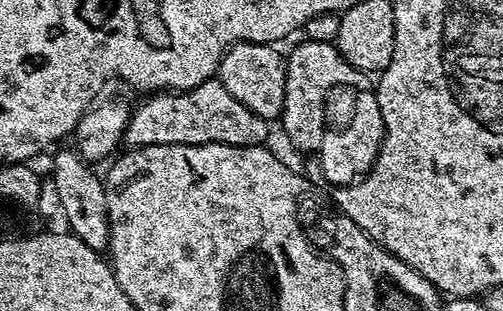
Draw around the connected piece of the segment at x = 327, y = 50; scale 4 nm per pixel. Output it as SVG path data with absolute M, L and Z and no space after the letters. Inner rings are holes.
M305 40L294 50L288 53L287 63L287 94L285 95L285 105L279 117L279 124L285 127L285 136L298 148L301 154L309 154L309 116L313 116L313 84L357 84L357 80L361 80L366 73L355 70L355 66L351 66L346 60L338 54L333 44L324 44L323 42L311 42Z

